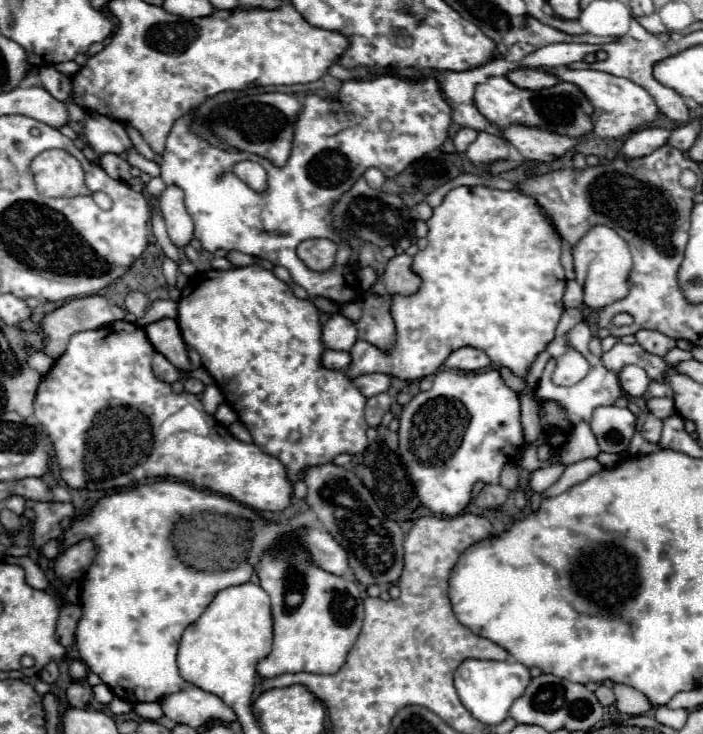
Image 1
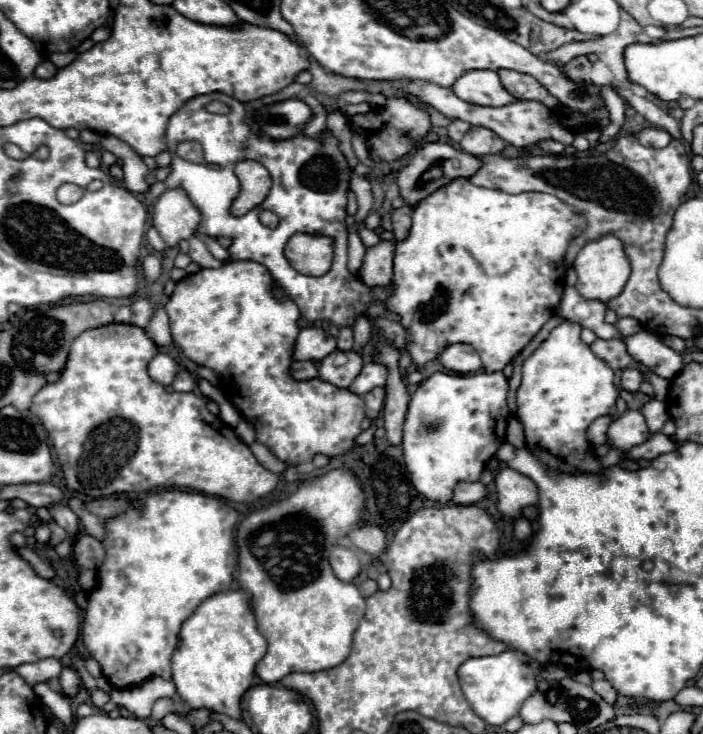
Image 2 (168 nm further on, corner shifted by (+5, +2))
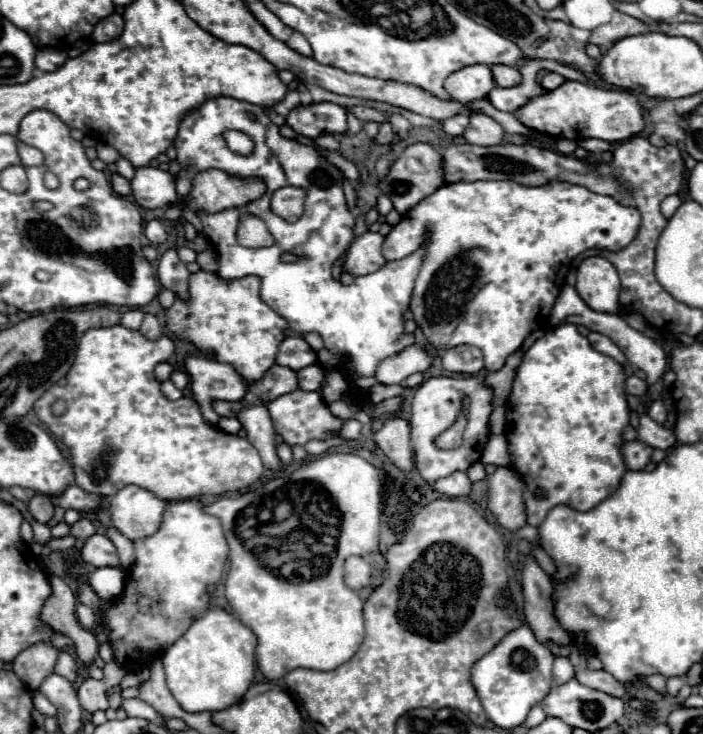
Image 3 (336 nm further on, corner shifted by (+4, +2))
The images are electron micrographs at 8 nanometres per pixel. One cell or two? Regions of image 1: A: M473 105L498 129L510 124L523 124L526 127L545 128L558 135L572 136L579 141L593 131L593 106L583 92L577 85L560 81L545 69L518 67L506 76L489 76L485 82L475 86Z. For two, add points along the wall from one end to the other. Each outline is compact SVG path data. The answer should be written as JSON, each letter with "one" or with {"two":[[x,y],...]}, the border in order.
{"A":{"two":[[506,76],[519,87],[533,91],[551,87],[560,81]]}}

